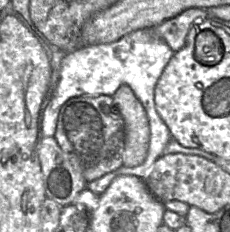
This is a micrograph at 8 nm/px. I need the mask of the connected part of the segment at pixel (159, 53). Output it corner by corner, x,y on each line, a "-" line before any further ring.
143,28
126,34
112,43
81,47
64,55
57,88
44,112
42,121
43,137
54,136
60,109
69,99
83,95
113,96
122,84
127,84
132,89
142,103
149,121
150,142
144,162
137,167
123,165
117,170
88,183
87,188
94,194
101,195
112,181
119,176
143,172
145,167
150,166
151,163
154,164
160,156
164,155
164,149
172,136
156,110
154,92
159,77
174,53
167,43
157,35
154,28

